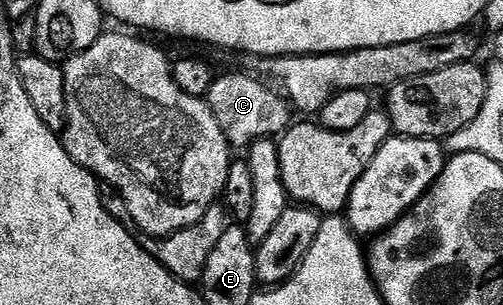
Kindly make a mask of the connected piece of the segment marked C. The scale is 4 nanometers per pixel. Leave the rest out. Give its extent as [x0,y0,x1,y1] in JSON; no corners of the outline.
[205,73,293,150]

